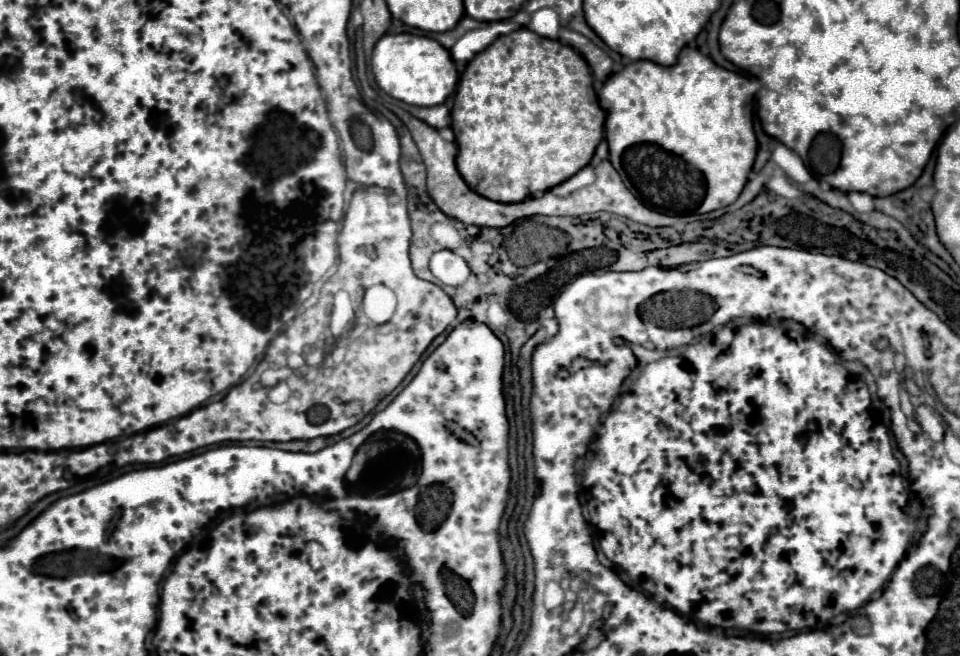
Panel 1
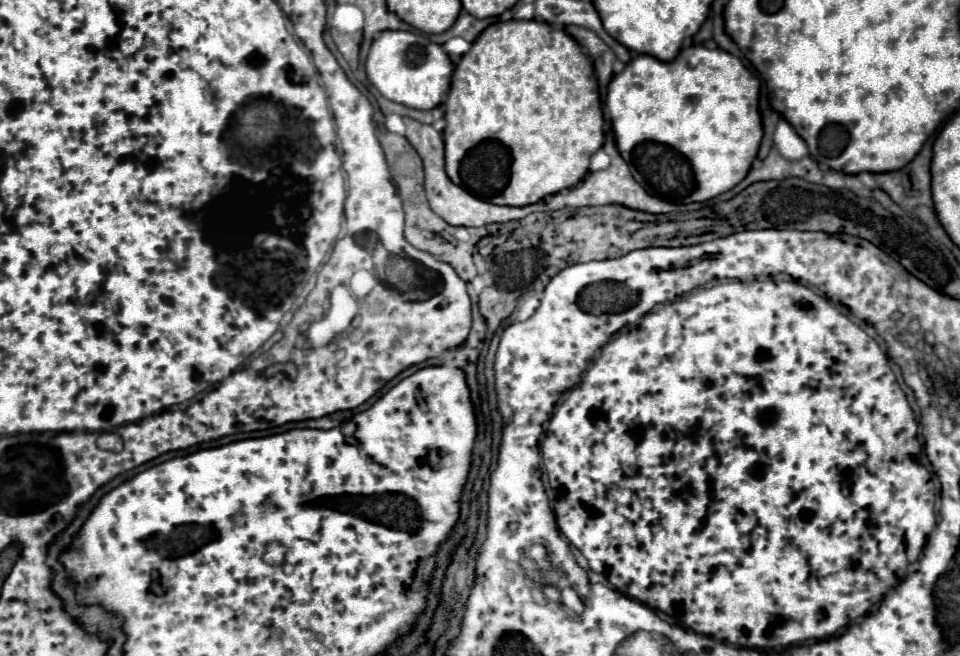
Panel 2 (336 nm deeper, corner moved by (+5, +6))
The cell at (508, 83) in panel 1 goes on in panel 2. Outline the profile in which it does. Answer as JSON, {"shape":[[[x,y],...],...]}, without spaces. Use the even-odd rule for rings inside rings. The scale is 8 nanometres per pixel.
{"shape":[[[535,19],[489,25],[459,61],[443,105],[447,121],[443,131],[445,171],[449,179],[473,197],[495,205],[525,207],[577,185],[589,171],[591,155],[603,145],[603,111],[589,57],[571,35]]]}

